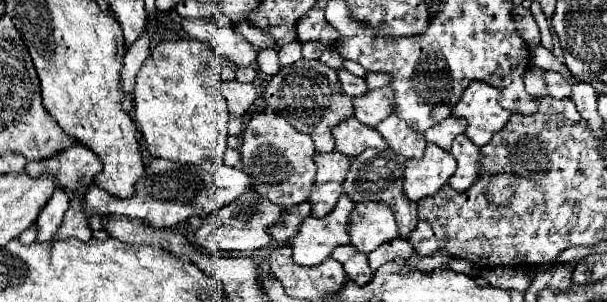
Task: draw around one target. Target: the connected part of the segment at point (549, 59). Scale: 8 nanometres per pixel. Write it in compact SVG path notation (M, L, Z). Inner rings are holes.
M537 45L531 49L531 61L541 67L543 71L559 71L563 73L567 79L573 79L573 73L565 67L565 63L561 63L553 53L549 53L545 47Z

